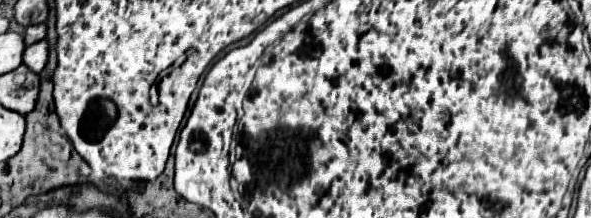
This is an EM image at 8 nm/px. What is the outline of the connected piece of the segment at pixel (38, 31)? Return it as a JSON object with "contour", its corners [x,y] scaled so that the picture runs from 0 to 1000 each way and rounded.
{"contour":[[[69,106],[69,115],[49,115],[42,133],[42,206],[63,197],[63,188],[76,179],[76,161],[80,161],[80,115],[76,106]]]}

